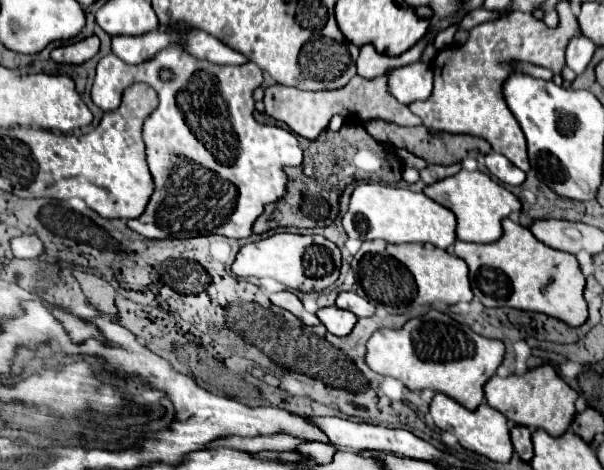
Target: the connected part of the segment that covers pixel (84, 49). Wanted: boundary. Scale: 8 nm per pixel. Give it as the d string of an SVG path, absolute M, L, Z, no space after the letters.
M93 34L75 44L65 44L51 50L51 58L55 62L65 62L65 64L83 64L91 60L97 52L99 52L99 38Z

